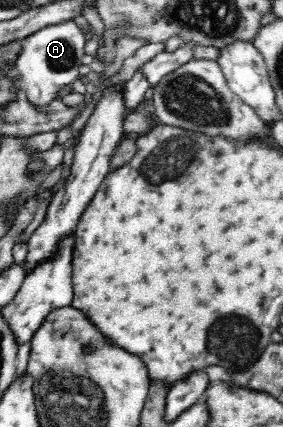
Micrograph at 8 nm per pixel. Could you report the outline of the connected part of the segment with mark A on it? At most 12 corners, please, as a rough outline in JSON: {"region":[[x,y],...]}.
{"region":[[72,20],[19,42],[27,99],[50,103],[80,78],[89,41]]}

